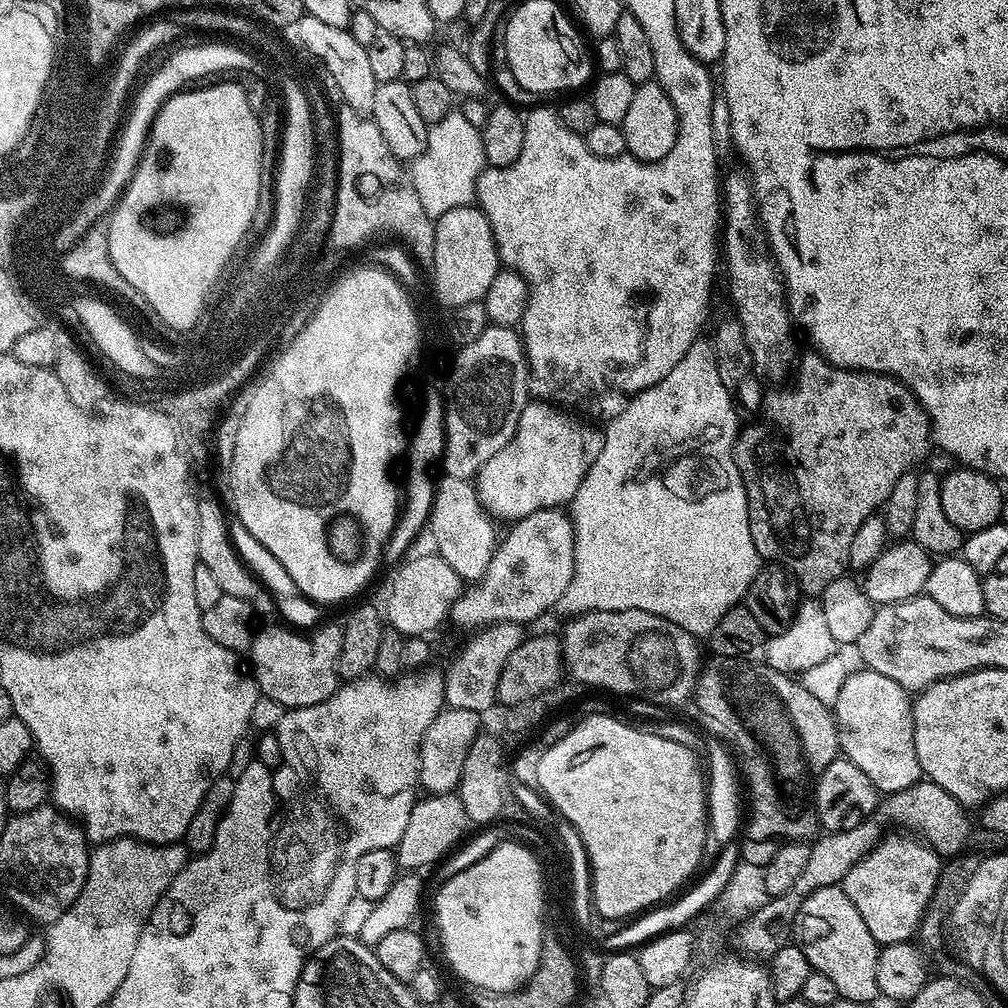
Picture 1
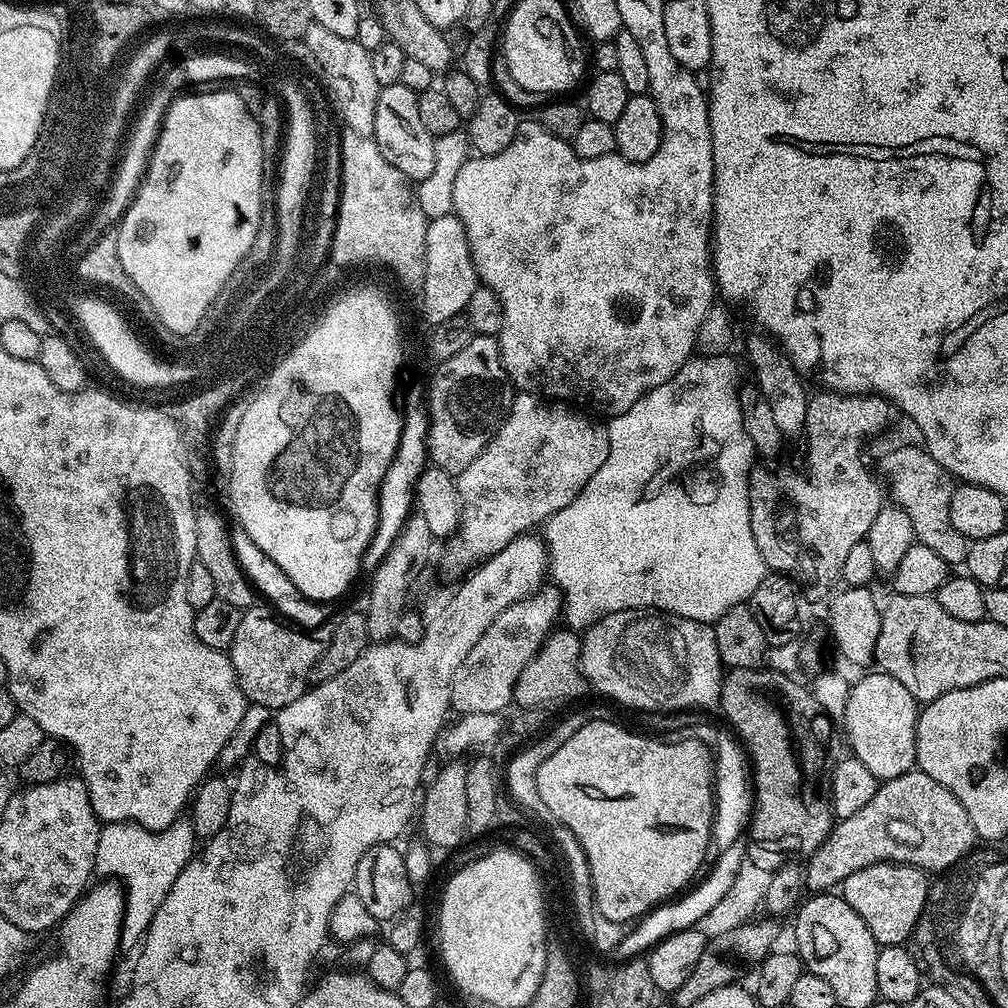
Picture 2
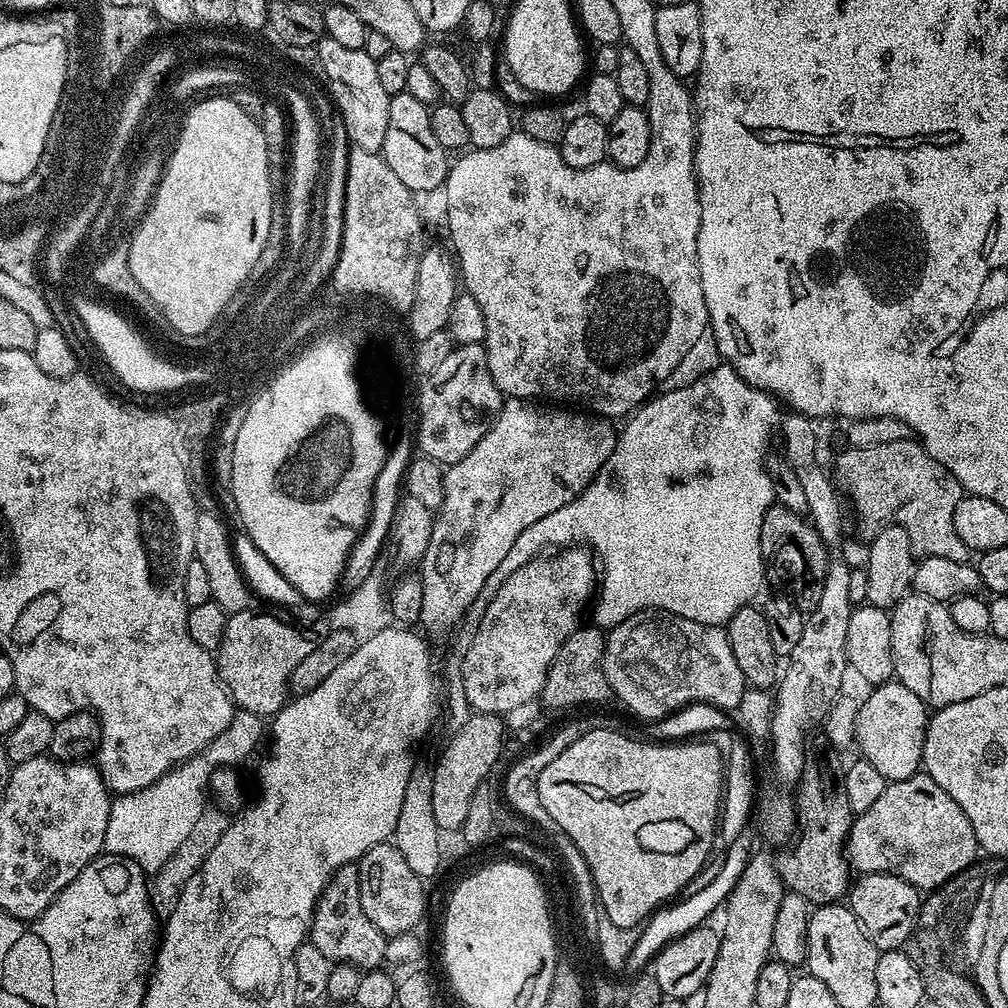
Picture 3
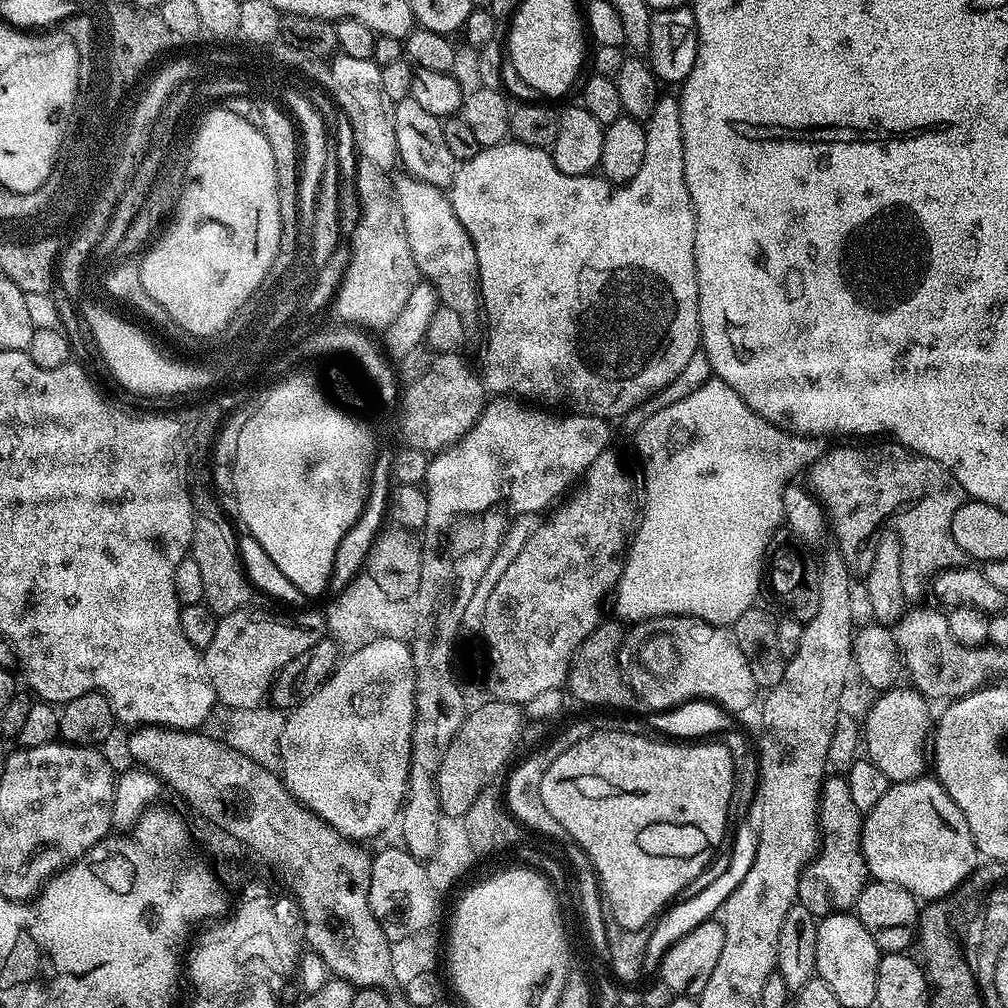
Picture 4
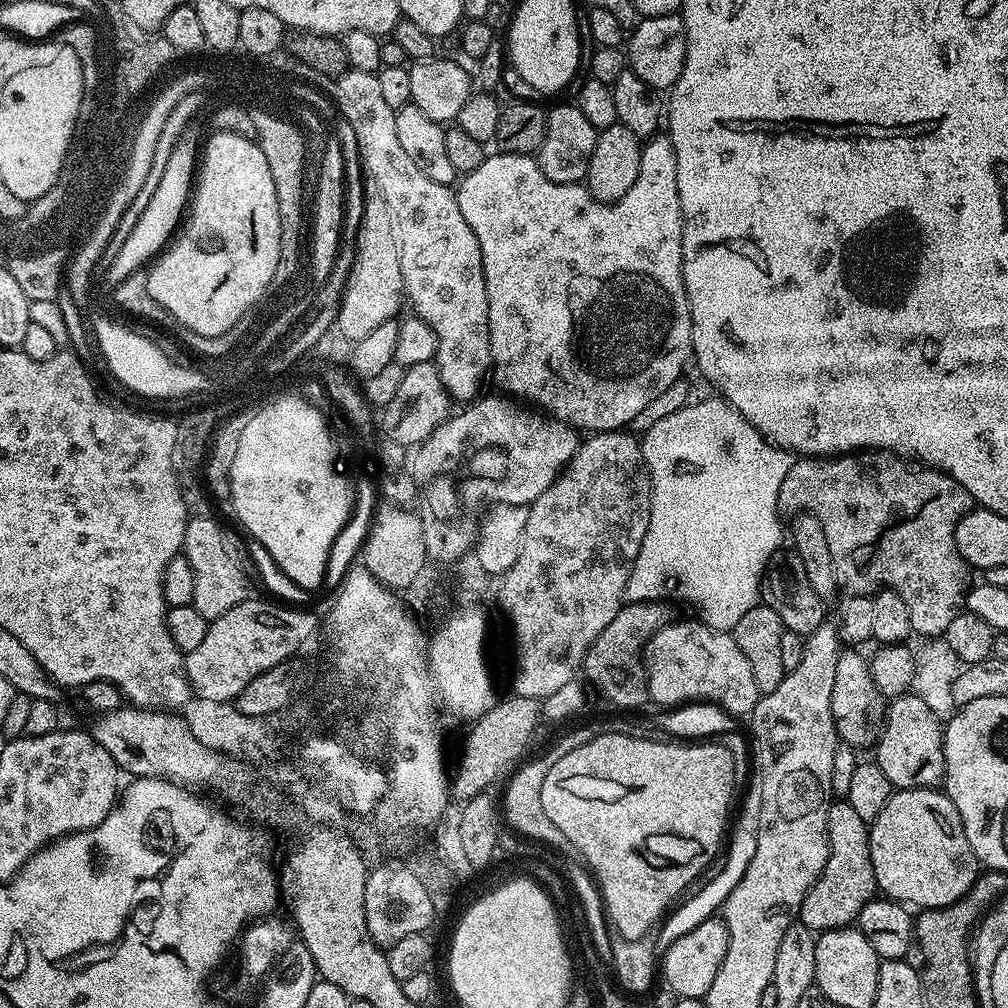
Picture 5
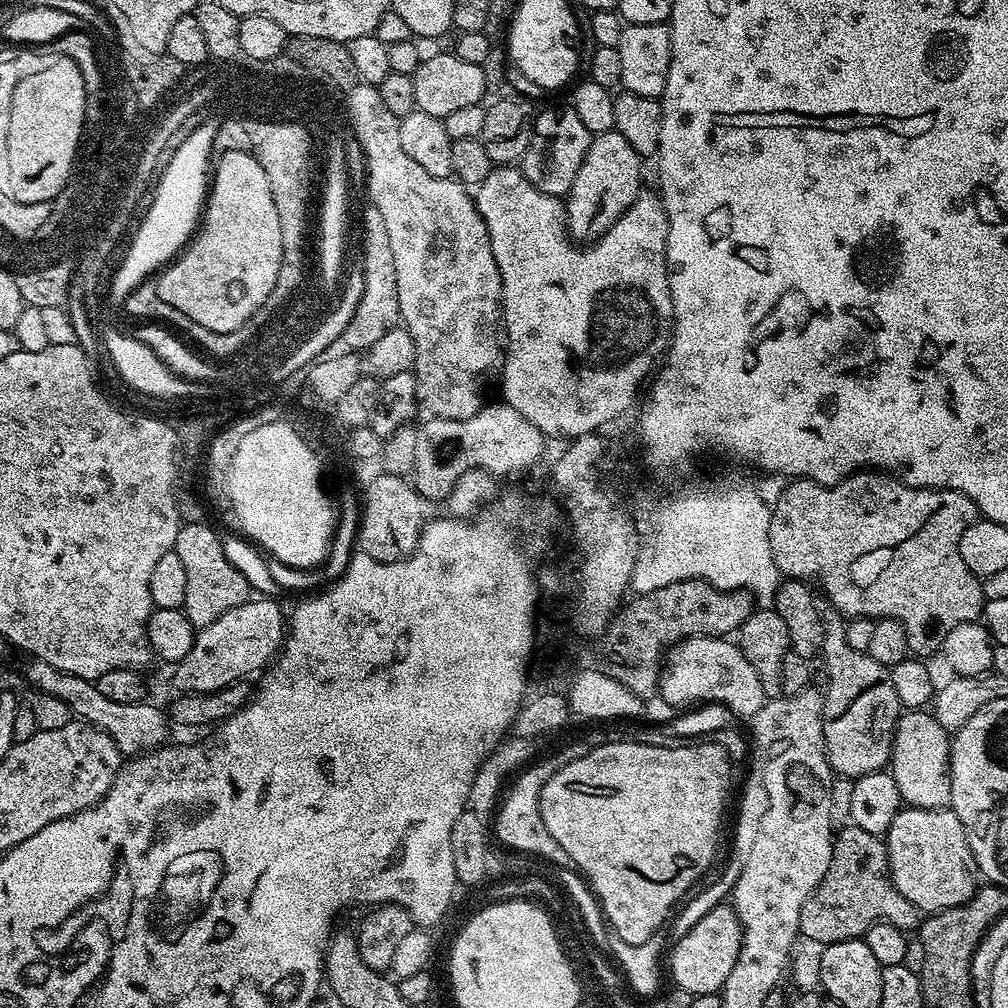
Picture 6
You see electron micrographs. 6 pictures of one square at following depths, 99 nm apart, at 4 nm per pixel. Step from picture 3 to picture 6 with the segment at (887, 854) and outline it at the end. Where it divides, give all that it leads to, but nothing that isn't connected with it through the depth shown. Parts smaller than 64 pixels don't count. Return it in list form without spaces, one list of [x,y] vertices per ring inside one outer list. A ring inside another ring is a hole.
[[[901,807],[890,830],[886,833],[886,845],[888,875],[891,877],[893,886],[897,888],[899,894],[902,894],[902,897],[906,898],[906,901],[912,903],[921,913],[941,912],[947,908],[965,904],[975,894],[978,887],[976,859],[970,850],[968,831],[964,829],[962,822],[951,807],[935,808],[934,810]]]

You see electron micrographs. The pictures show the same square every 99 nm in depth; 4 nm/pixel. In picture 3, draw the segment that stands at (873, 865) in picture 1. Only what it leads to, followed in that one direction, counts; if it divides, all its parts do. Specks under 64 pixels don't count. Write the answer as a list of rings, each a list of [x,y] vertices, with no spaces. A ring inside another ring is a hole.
[[[869,872],[861,875],[846,895],[846,907],[858,918],[862,930],[881,952],[894,952],[913,939],[922,901],[921,893],[910,882],[891,872]]]

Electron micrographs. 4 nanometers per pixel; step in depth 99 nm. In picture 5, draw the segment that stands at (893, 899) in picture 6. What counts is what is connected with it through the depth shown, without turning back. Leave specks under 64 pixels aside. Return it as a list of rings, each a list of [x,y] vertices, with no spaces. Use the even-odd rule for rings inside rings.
[[[844,800],[844,808],[840,808],[840,824],[836,824],[840,840],[829,841],[827,864],[818,878],[828,880],[828,884],[832,884],[832,892],[828,892],[828,908],[836,904],[836,916],[832,916],[832,924],[828,924],[828,931],[849,927],[859,917],[865,905],[877,895],[873,863],[870,862],[868,829],[866,821]]]

